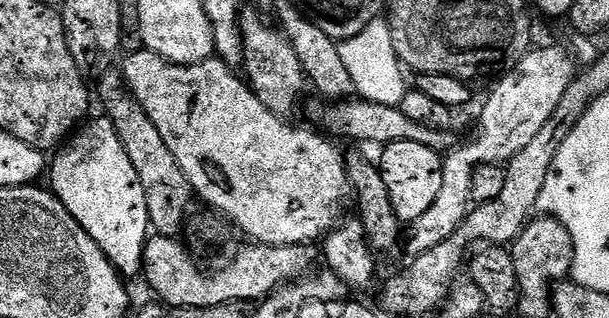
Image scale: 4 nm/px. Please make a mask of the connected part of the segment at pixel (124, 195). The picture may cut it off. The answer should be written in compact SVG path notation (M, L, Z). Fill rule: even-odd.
M98 116L94 122L86 121L56 154L57 159L54 162L52 159L47 170L52 193L75 216L87 236L99 244L118 274L126 279L136 274L138 277L143 270L141 257L145 244L151 237L147 196L143 196L143 184L135 176L135 168L131 168L131 160L127 160L127 152L111 120Z

